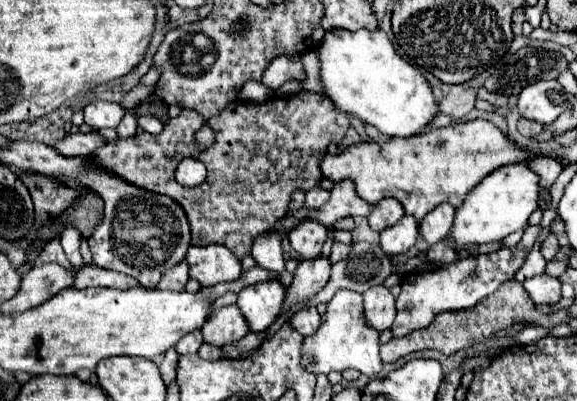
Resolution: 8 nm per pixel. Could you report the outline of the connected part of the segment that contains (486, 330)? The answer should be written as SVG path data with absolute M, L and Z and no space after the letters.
M509 280L497 292L487 296L487 300L481 300L475 308L469 308L467 312L441 312L439 316L435 316L435 320L427 328L423 328L419 332L411 332L411 336L389 340L387 344L381 346L381 360L383 362L395 362L395 360L407 356L409 352L427 350L427 348L439 350L443 354L455 354L463 348L475 346L483 340L489 340L497 332L513 328L517 324L539 324L543 328L551 328L551 326L557 324L553 318L555 316L545 316L535 308L533 300L529 298L529 294L527 294L527 290L523 288L521 282Z

